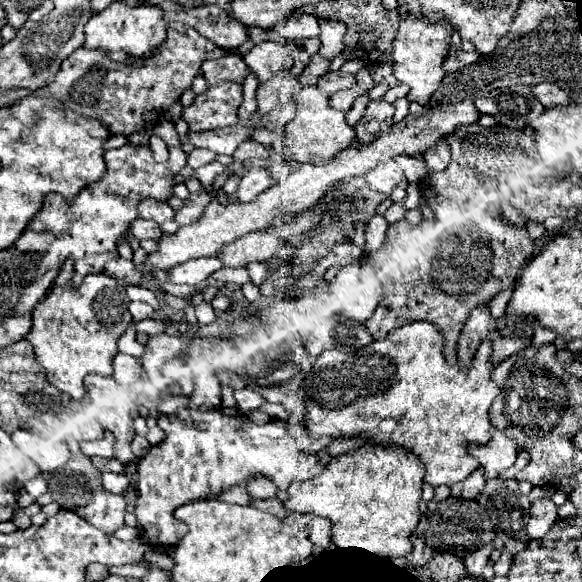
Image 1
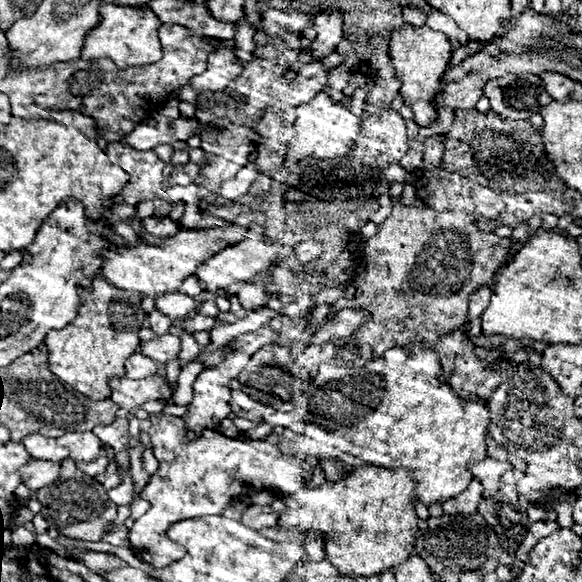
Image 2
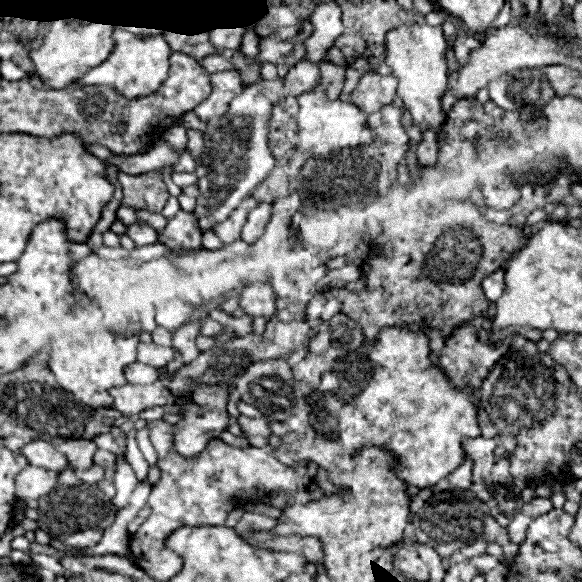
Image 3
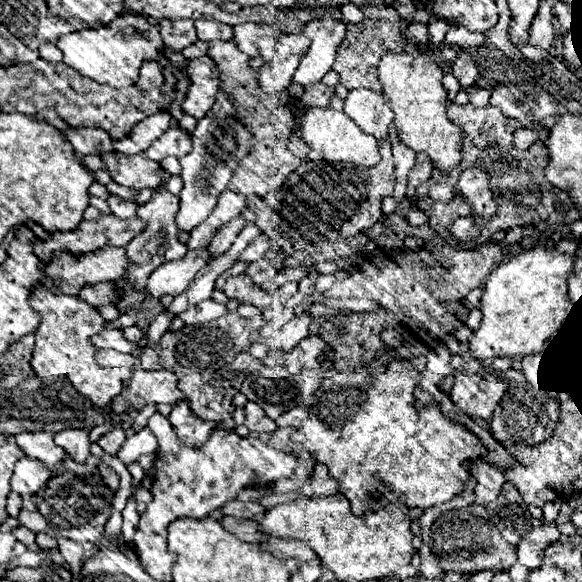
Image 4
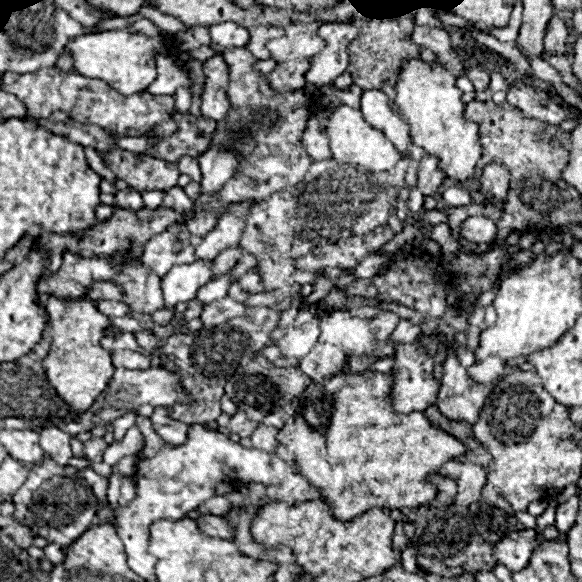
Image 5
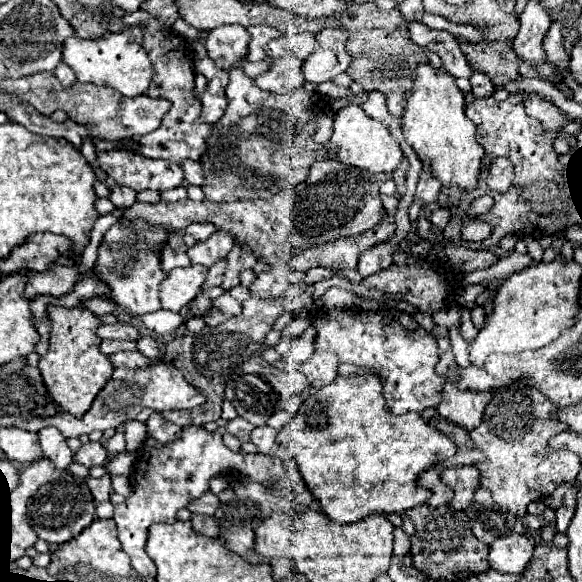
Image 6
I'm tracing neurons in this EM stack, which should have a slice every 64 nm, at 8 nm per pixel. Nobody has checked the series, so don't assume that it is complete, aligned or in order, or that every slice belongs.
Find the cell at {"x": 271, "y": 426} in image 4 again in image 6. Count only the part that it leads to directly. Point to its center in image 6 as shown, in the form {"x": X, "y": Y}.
{"x": 240, "y": 427}

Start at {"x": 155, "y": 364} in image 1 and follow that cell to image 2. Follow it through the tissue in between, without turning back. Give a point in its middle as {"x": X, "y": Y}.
{"x": 164, "y": 349}

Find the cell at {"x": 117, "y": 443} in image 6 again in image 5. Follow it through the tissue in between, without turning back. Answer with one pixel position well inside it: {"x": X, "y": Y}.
{"x": 121, "y": 424}

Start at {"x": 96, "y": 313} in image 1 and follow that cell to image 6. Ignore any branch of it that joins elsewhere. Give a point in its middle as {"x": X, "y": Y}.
{"x": 75, "y": 370}

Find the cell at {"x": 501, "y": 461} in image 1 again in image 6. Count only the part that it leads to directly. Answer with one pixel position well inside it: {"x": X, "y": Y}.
{"x": 464, "y": 480}

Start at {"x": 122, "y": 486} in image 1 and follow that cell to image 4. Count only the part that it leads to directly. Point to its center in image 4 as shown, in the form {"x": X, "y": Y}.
{"x": 143, "y": 443}

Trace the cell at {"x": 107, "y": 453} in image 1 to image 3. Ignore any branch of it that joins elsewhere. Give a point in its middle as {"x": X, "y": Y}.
{"x": 95, "y": 475}

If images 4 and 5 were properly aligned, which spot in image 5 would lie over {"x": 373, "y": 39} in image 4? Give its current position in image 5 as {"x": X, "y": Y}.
{"x": 388, "y": 40}

